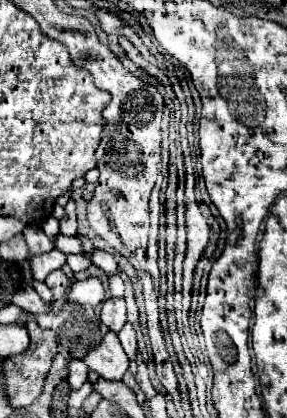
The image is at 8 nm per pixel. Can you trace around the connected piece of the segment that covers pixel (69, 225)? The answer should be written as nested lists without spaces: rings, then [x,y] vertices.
[[[69,200],[65,206],[65,218],[59,220],[59,234],[75,236],[77,234],[77,216],[75,216],[75,202]]]

